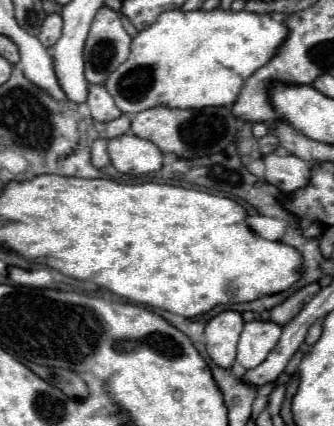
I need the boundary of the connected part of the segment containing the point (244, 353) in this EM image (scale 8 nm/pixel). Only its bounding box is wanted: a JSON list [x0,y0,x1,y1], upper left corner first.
[236,321,282,369]

